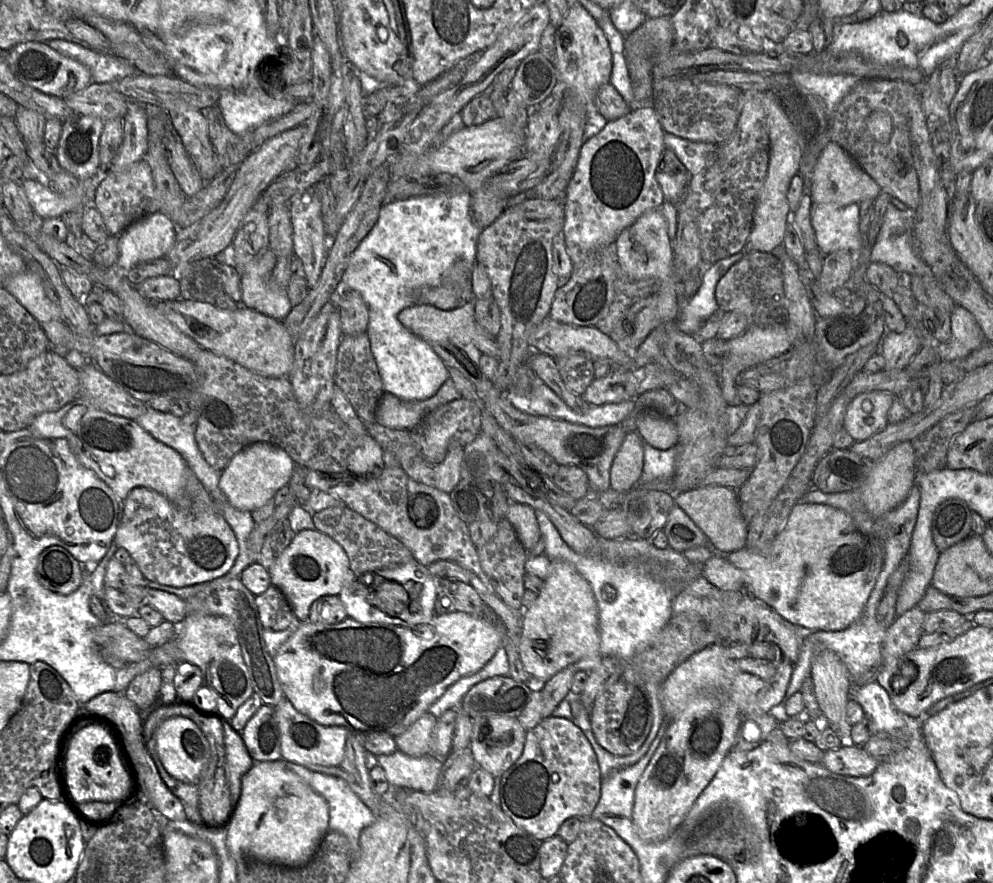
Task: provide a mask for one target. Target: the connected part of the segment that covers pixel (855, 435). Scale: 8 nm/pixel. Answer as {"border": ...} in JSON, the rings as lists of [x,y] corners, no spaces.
{"border":[[[873,391],[859,394],[847,405],[843,429],[852,437],[854,443],[869,439],[887,426],[888,411],[894,399],[890,393]]]}

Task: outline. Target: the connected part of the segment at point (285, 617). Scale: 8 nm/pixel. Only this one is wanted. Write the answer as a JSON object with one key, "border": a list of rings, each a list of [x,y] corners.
{"border":[[[273,584],[264,593],[255,596],[255,603],[264,629],[267,628],[273,631],[285,630],[293,622],[294,618],[297,618],[285,595]]]}

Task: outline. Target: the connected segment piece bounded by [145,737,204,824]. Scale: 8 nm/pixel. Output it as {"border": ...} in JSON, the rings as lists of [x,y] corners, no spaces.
{"border":[[[145,737],[150,749],[152,751],[152,758],[157,766],[157,769],[169,787],[169,789],[175,794],[182,802],[185,813],[187,815],[187,820],[195,824],[203,824],[204,820],[201,817],[199,810],[199,789],[197,785],[188,784],[176,779],[174,776],[169,774],[162,762],[160,761],[158,753],[154,749],[154,743],[149,741]]]}

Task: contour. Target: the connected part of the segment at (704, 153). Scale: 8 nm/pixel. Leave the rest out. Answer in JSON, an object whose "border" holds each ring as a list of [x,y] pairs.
{"border":[[[664,133],[664,146],[672,150],[690,175],[698,174],[706,165],[714,144],[693,142]]]}

